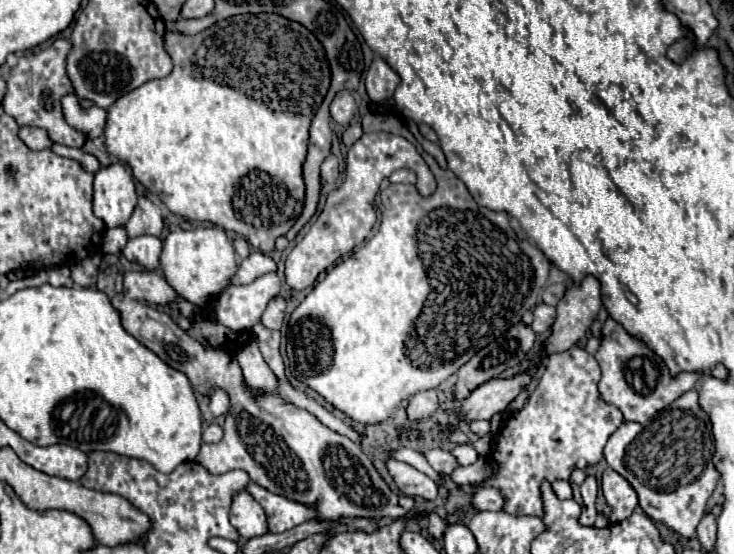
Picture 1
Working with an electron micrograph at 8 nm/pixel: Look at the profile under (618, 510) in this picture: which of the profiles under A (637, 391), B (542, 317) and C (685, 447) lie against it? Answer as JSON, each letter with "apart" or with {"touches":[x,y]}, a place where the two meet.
{"A":"apart","B":"apart","C":{"touches":[627,482]}}

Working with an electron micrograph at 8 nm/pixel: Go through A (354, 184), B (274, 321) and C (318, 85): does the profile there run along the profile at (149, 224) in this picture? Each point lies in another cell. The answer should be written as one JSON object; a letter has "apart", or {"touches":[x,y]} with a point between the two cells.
{"A":"apart","B":"apart","C":{"touches":[161,205]}}

